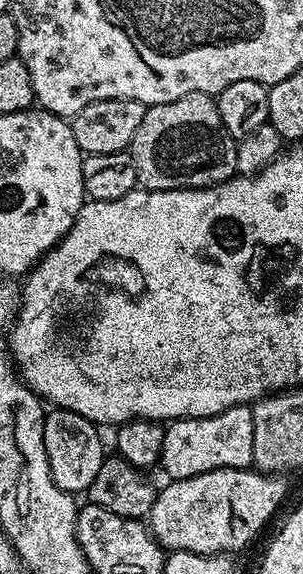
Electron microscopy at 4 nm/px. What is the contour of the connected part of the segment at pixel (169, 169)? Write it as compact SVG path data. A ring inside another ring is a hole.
M188 93L171 103L148 106L139 131L135 131L131 152L137 183L142 189L212 189L237 173L237 141L223 127L217 102L208 93Z

